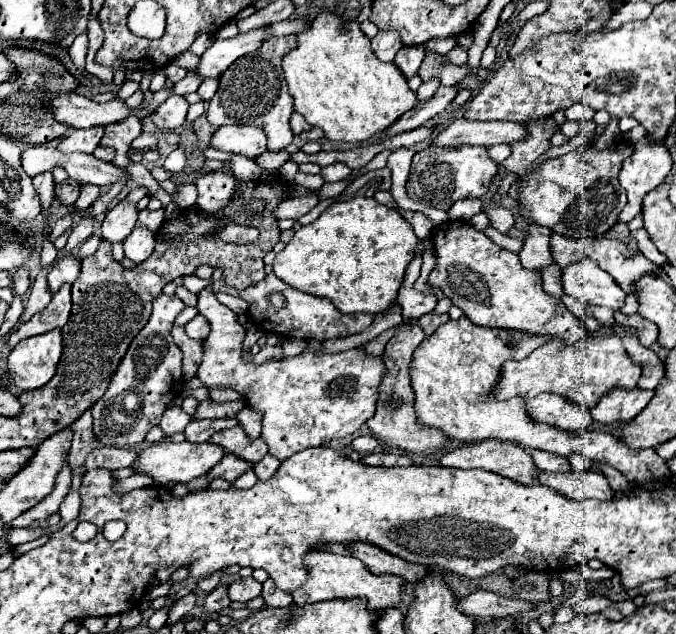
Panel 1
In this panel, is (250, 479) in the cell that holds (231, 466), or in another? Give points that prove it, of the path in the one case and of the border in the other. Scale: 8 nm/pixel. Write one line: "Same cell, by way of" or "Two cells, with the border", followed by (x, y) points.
Two cells, with the border (232, 483), (237, 478), (239, 478), (245, 471), (253, 469)

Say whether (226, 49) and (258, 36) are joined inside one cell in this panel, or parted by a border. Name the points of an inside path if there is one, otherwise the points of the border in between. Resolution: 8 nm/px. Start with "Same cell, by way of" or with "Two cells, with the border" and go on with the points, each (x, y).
Same cell, by way of (242, 41)

